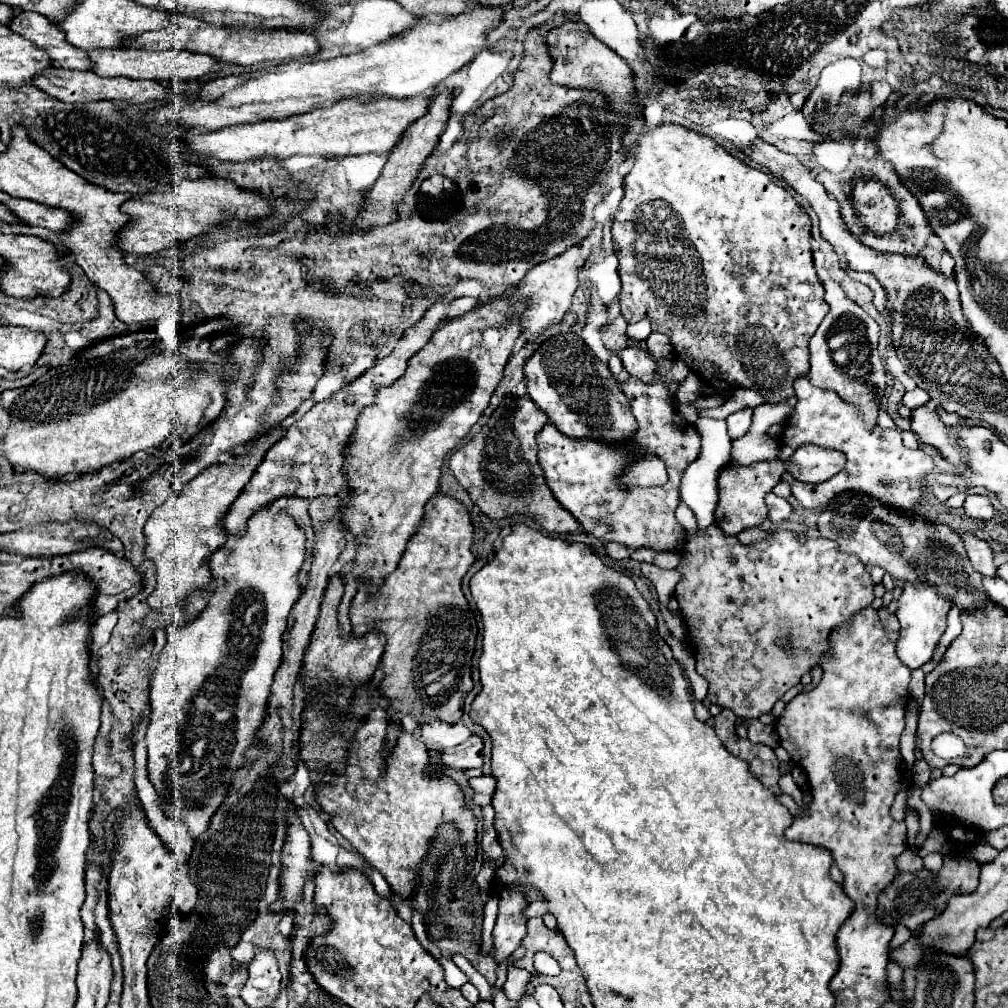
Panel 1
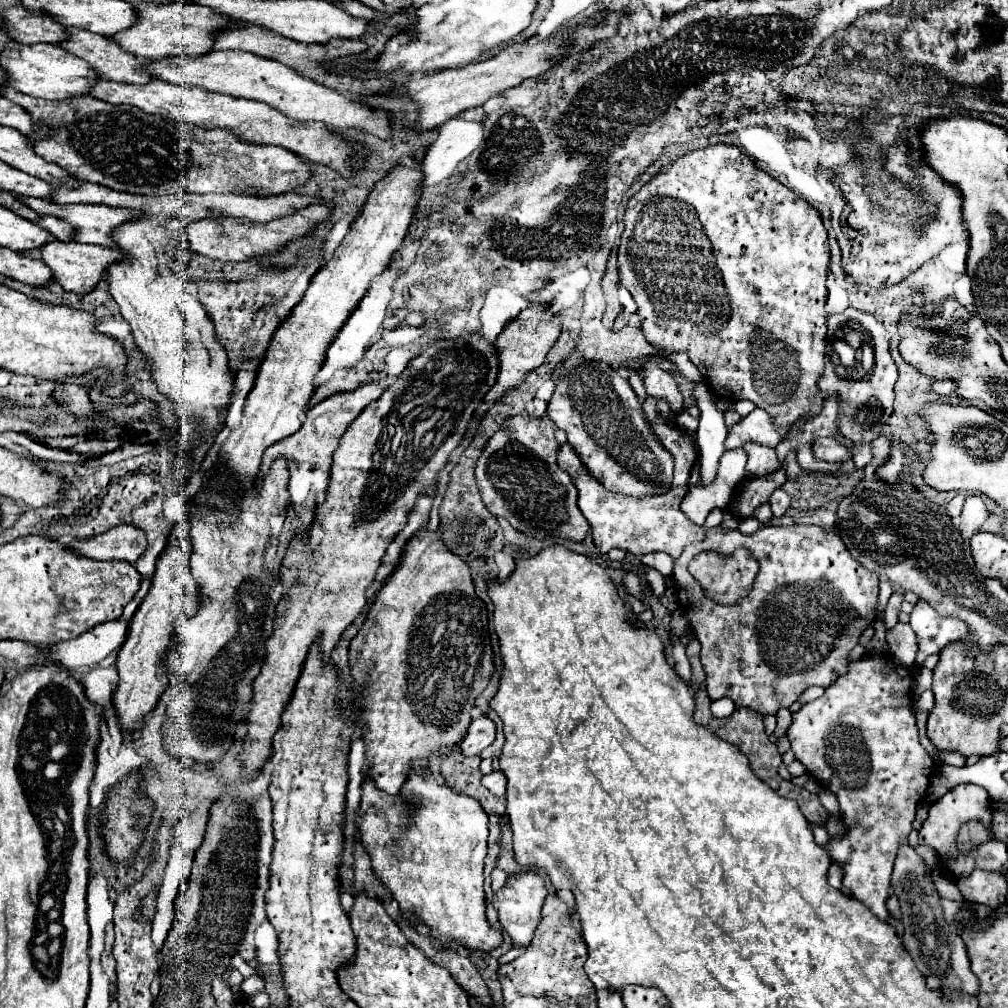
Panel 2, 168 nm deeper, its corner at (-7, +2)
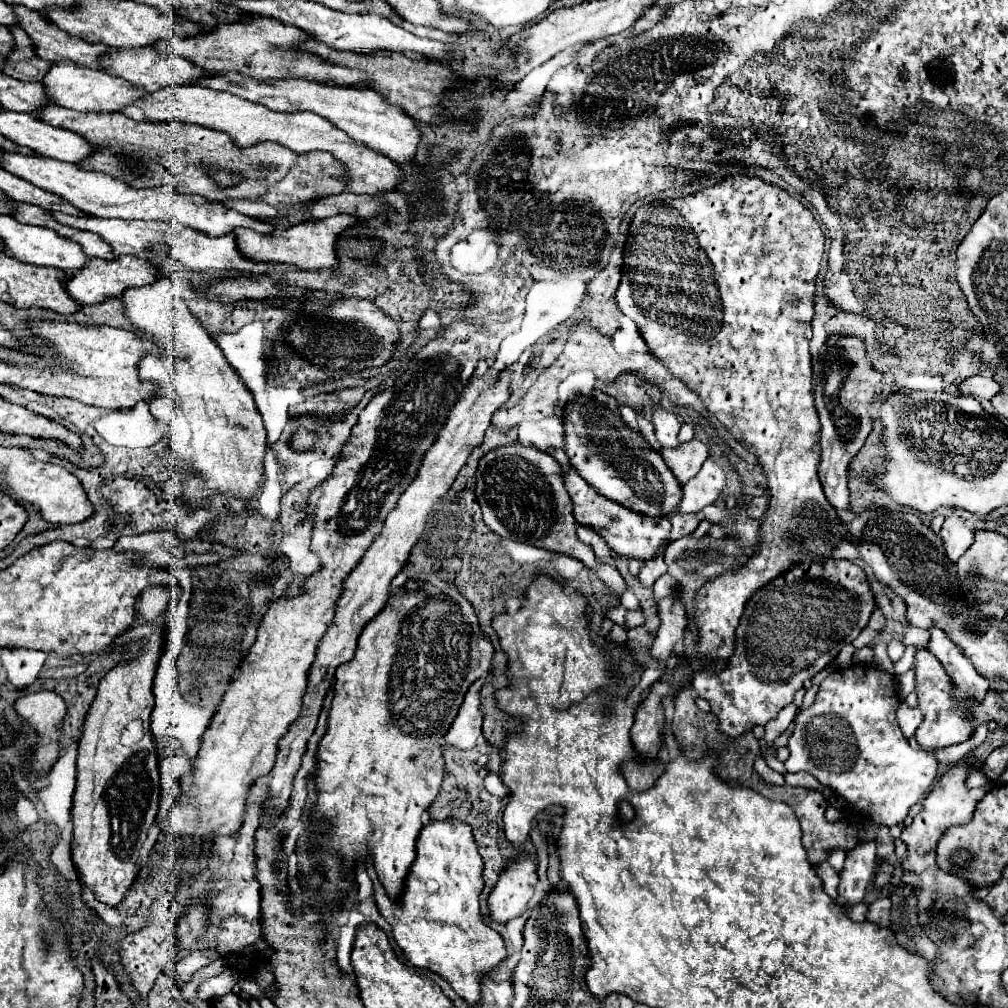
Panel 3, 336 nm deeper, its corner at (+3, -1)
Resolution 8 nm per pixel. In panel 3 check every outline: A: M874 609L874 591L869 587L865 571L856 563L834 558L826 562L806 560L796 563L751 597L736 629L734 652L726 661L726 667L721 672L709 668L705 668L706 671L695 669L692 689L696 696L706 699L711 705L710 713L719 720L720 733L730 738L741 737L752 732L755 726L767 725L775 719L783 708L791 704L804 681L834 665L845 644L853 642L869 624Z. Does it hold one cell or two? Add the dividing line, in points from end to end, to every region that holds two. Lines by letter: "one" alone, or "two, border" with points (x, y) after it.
A: one

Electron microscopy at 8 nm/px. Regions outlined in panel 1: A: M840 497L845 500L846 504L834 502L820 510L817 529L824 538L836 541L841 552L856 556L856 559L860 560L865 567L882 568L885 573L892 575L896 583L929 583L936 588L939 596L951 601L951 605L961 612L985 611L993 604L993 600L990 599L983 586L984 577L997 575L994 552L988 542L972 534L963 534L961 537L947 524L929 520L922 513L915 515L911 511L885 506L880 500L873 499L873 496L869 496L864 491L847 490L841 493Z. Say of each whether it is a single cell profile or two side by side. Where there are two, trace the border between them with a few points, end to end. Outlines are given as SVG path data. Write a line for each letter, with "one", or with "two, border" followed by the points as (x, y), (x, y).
A: two, border (962, 537), (961, 539), (969, 562), (985, 576)

